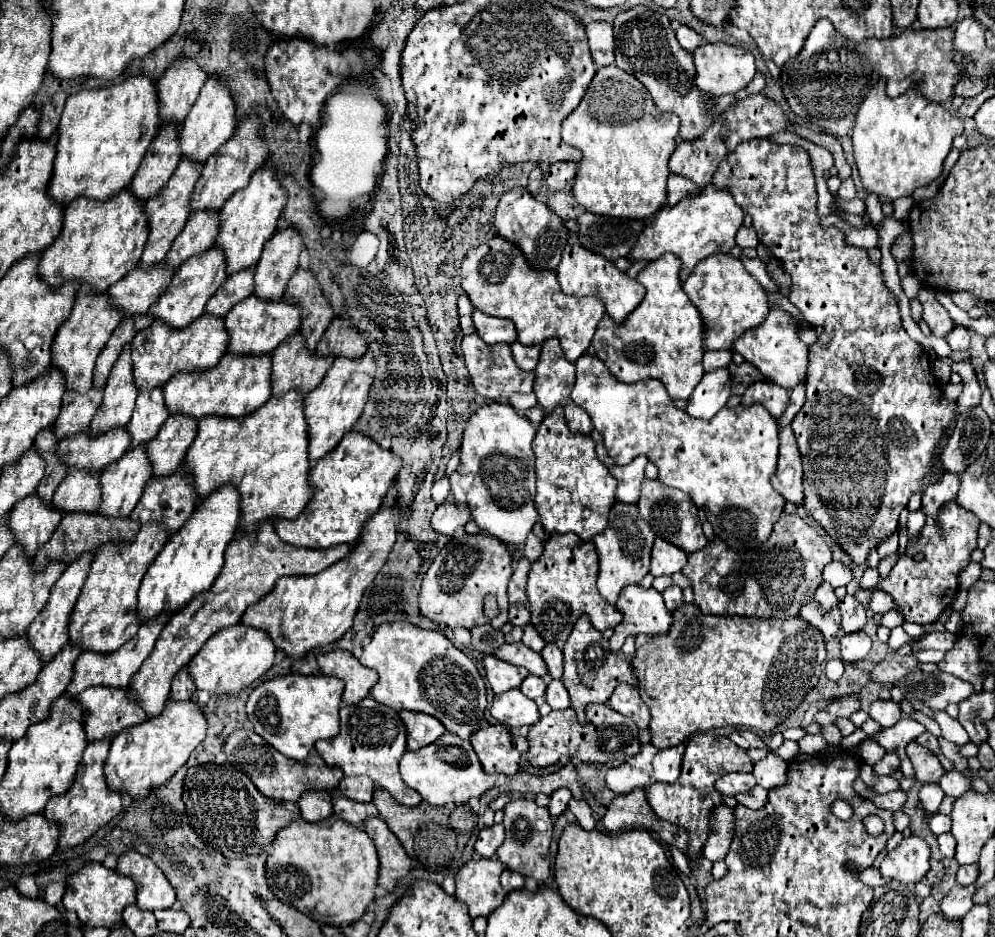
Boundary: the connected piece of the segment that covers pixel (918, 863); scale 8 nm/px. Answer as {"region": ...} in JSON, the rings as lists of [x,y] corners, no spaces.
{"region":[[[903,838],[881,862],[881,876],[903,884],[919,882],[929,870],[929,846],[923,838]]]}

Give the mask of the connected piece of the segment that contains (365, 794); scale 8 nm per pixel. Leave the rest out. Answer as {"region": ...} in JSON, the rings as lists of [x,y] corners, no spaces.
{"region":[[[353,776],[353,778],[343,778],[339,784],[339,792],[355,802],[371,802],[375,786],[371,778],[365,776]]]}

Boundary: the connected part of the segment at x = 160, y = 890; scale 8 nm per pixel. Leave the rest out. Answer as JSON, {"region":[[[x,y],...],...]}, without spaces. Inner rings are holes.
{"region":[[[127,852],[119,856],[117,872],[129,876],[137,886],[137,906],[141,910],[171,908],[175,904],[175,890],[167,882],[165,874],[155,866],[155,862],[137,852]]]}

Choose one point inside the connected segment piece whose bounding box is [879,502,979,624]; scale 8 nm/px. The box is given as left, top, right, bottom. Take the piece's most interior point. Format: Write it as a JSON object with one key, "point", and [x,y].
{"point":[923,588]}

